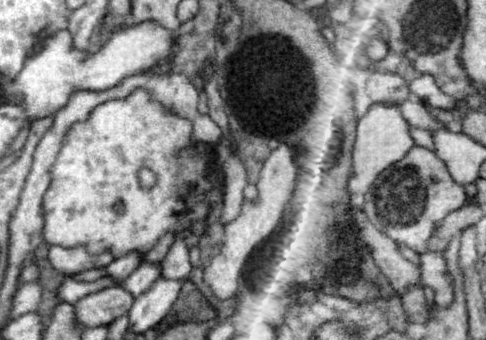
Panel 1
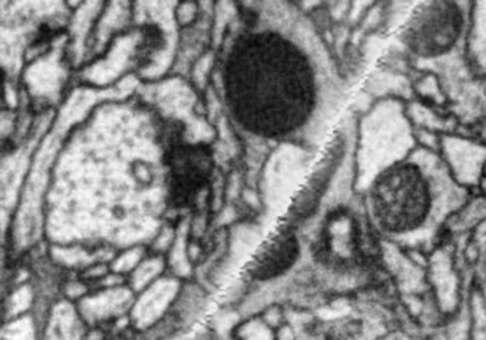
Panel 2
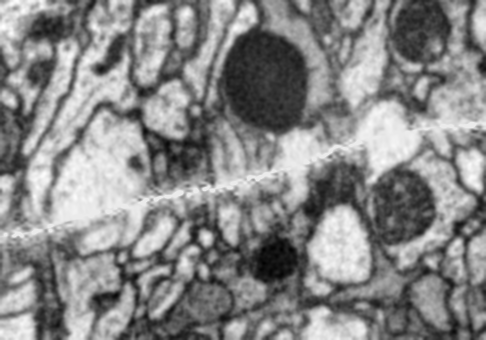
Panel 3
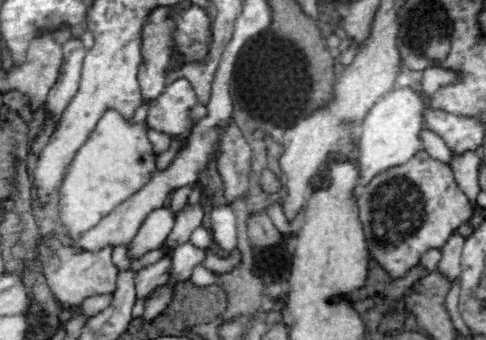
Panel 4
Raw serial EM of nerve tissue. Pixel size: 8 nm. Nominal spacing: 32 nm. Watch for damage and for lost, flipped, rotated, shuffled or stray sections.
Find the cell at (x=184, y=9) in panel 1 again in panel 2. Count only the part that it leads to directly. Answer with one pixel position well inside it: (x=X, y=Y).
(x=186, y=15)

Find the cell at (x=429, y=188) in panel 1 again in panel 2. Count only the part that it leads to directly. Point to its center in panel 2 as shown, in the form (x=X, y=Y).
(x=410, y=205)

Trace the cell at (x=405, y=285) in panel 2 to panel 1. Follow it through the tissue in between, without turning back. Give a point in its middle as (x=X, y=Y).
(x=405, y=274)

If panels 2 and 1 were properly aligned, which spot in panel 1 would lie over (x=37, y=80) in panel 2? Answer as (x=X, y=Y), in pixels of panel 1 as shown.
(x=39, y=81)

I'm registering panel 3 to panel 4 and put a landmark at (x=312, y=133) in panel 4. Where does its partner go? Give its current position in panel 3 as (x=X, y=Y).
(x=305, y=135)

